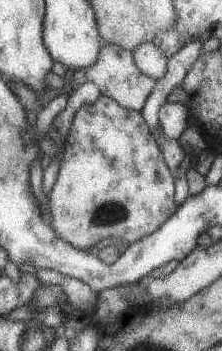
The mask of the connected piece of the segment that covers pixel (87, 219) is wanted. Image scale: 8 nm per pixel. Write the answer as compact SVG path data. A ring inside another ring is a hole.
M99 96L92 105L82 105L74 118L72 119L72 125L66 135L63 144L64 153L61 154L61 160L59 165L58 177L52 187L52 191L47 194L50 207L50 222L49 225L52 230L60 239L64 239L68 245L72 245L75 249L82 249L90 251L91 247L106 237L119 238L123 240L124 244L139 242L142 237L152 234L152 231L158 230L164 225L164 221L167 221L172 214L176 211L176 202L173 199L174 196L174 183L172 173L170 169L164 164L164 159L158 149L151 132L146 127L144 119L139 112L125 109L120 107L116 101L109 99L105 96Z

